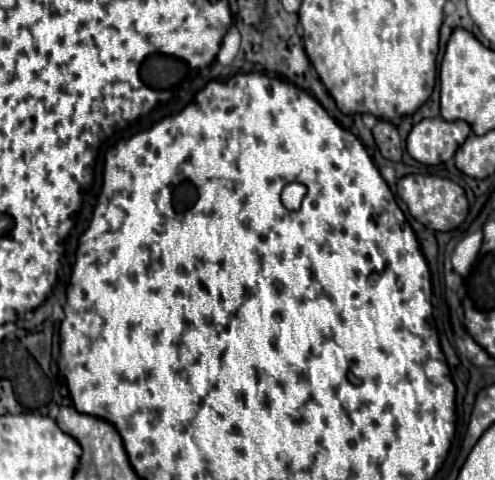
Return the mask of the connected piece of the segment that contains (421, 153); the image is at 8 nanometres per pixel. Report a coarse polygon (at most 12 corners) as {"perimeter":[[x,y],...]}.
{"perimeter":[[424,118],[410,130],[414,160],[450,160],[468,134],[464,120]]}

